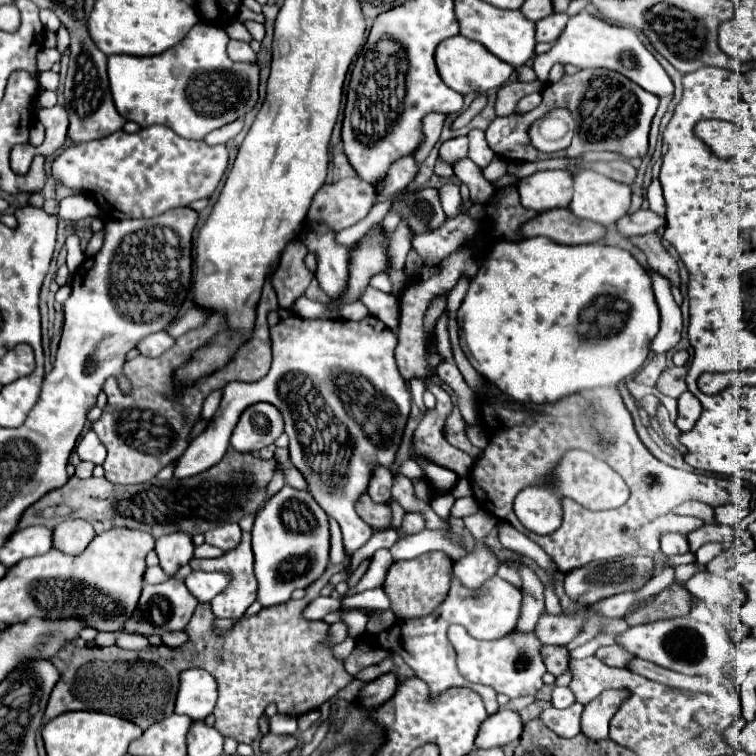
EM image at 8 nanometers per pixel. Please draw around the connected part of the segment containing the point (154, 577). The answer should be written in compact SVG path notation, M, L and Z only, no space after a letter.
M149 566L147 568L147 574L143 576L143 580L147 582L147 584L159 584L159 582L163 582L163 580L167 580L169 576L159 568L159 566Z

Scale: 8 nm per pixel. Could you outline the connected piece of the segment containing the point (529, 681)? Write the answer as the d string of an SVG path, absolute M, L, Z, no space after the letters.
M451 626L449 628L449 640L453 642L457 650L457 664L459 672L469 680L477 684L487 684L495 688L499 694L507 694L509 698L521 698L521 696L535 696L539 688L543 686L543 674L545 664L539 656L541 642L533 632L519 634L511 632L501 640L475 640L467 636L467 632L461 626Z

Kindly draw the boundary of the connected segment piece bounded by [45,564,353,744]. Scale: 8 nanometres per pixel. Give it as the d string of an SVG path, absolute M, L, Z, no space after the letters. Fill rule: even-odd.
M331 564L327 572L307 588L305 598L263 608L255 616L243 618L223 638L213 634L213 612L208 602L197 606L185 628L189 642L179 648L151 646L149 650L135 652L119 646L65 646L53 658L53 666L59 670L61 678L49 698L45 722L69 710L97 710L131 720L147 730L153 722L173 714L177 680L187 668L203 668L215 678L219 688L219 700L213 712L215 728L225 738L235 738L237 742L251 744L259 736L259 720L269 704L275 704L277 712L287 716L301 716L309 710L317 710L323 702L331 700L341 688L345 688L353 676L347 674L343 660L337 660L333 656L333 646L327 644L329 624L323 620L305 620L303 610L319 596L329 578L343 568L346 564ZM277 664L281 664L281 682L275 672Z

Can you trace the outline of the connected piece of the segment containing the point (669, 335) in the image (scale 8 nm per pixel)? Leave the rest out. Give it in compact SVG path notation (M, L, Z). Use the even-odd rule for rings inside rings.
M653 272L651 278L653 278L655 300L661 310L661 328L651 342L651 352L653 354L667 354L671 348L675 348L675 344L681 338L681 328L683 328L681 310L679 310L677 302L673 300L667 280L657 272Z

